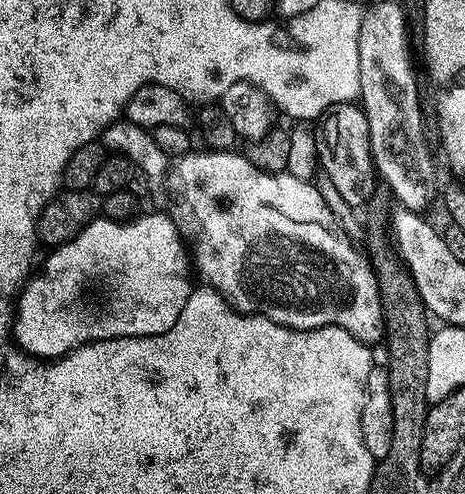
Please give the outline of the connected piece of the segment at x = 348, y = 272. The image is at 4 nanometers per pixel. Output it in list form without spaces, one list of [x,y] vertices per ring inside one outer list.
[[[120,118],[114,120],[101,137],[101,143],[108,153],[118,154],[126,157],[132,165],[143,171],[147,184],[151,187],[151,196],[155,199],[154,207],[158,211],[170,216],[171,221],[177,226],[180,236],[189,245],[190,255],[193,257],[193,268],[196,273],[204,276],[206,283],[215,291],[220,292],[231,305],[238,308],[244,314],[258,314],[269,318],[274,324],[284,324],[286,328],[296,328],[304,332],[310,328],[328,328],[329,325],[349,330],[353,338],[368,346],[375,346],[375,343],[384,339],[383,311],[381,310],[381,298],[379,297],[379,283],[375,277],[375,271],[365,256],[361,256],[354,248],[352,237],[347,235],[340,224],[335,221],[335,215],[325,206],[325,198],[316,190],[314,183],[298,180],[287,171],[279,173],[268,173],[265,170],[253,166],[247,160],[246,155],[238,151],[212,152],[210,150],[192,150],[184,156],[166,156],[157,146],[154,135],[148,129],[134,124],[132,120]]]

